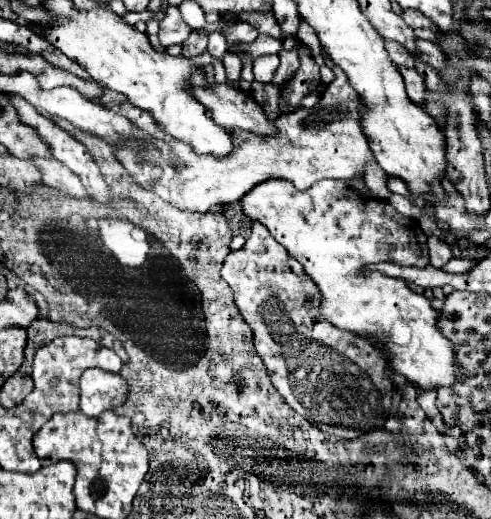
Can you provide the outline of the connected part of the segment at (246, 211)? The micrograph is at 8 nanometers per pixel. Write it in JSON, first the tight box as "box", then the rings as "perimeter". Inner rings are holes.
{"box":[241,178,461,390],"perimeter":[[[269,178],[269,182],[257,184],[249,194],[245,194],[245,198],[241,198],[241,210],[243,216],[247,216],[251,222],[263,224],[271,232],[271,236],[297,262],[301,262],[305,272],[321,290],[321,314],[333,326],[341,330],[351,330],[355,334],[363,334],[365,338],[373,338],[373,342],[389,354],[393,370],[403,374],[407,382],[415,388],[437,390],[441,386],[453,386],[453,382],[457,382],[457,378],[461,376],[461,366],[457,366],[457,350],[453,350],[453,342],[449,342],[437,326],[441,310],[435,310],[425,296],[413,292],[403,280],[383,276],[381,272],[361,270],[365,264],[377,264],[385,260],[403,266],[429,264],[427,238],[425,232],[419,228],[417,220],[399,214],[389,200],[357,194],[355,190],[337,180],[321,180],[309,190],[301,192],[283,178]]]}

